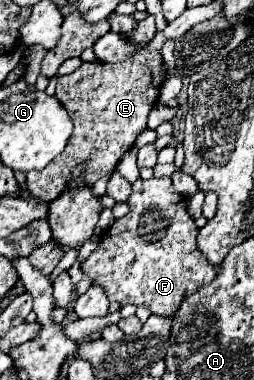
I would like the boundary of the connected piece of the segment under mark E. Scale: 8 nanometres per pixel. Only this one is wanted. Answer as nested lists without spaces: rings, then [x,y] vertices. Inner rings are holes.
[[[140,48],[130,60],[126,62],[118,62],[118,64],[100,64],[100,62],[84,62],[78,70],[74,70],[68,76],[60,76],[58,78],[58,86],[56,86],[56,98],[66,106],[72,122],[74,122],[74,132],[68,140],[68,146],[64,148],[62,154],[58,154],[54,158],[54,162],[50,162],[46,168],[42,170],[30,170],[26,174],[26,186],[30,190],[32,196],[44,200],[44,202],[52,202],[60,192],[64,192],[70,186],[72,180],[72,170],[74,166],[86,162],[86,174],[84,180],[88,184],[98,182],[104,174],[108,174],[110,170],[116,168],[116,164],[120,162],[120,158],[134,146],[136,136],[146,128],[146,118],[148,112],[154,108],[160,86],[166,78],[166,70],[164,70],[164,62],[162,56],[158,52],[150,52],[146,48]]]

